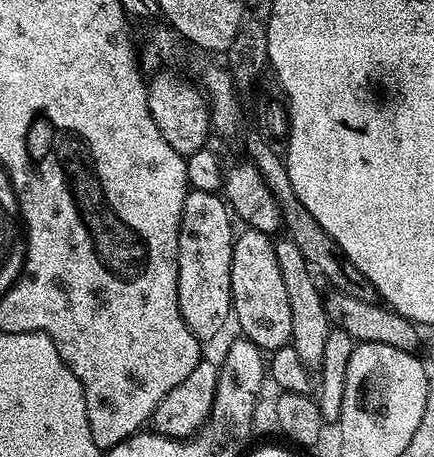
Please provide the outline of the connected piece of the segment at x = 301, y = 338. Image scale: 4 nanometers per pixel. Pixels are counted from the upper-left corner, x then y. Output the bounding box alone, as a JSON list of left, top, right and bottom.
[274,238,332,370]

